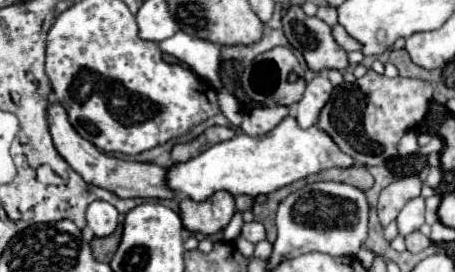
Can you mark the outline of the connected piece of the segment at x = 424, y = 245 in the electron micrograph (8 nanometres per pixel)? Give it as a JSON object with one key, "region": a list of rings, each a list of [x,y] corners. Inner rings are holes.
{"region":[[[419,231],[407,235],[405,243],[407,243],[407,251],[411,251],[411,253],[421,253],[421,251],[425,251],[425,249],[429,249],[433,245],[431,239],[425,237],[425,235],[421,235]]]}

